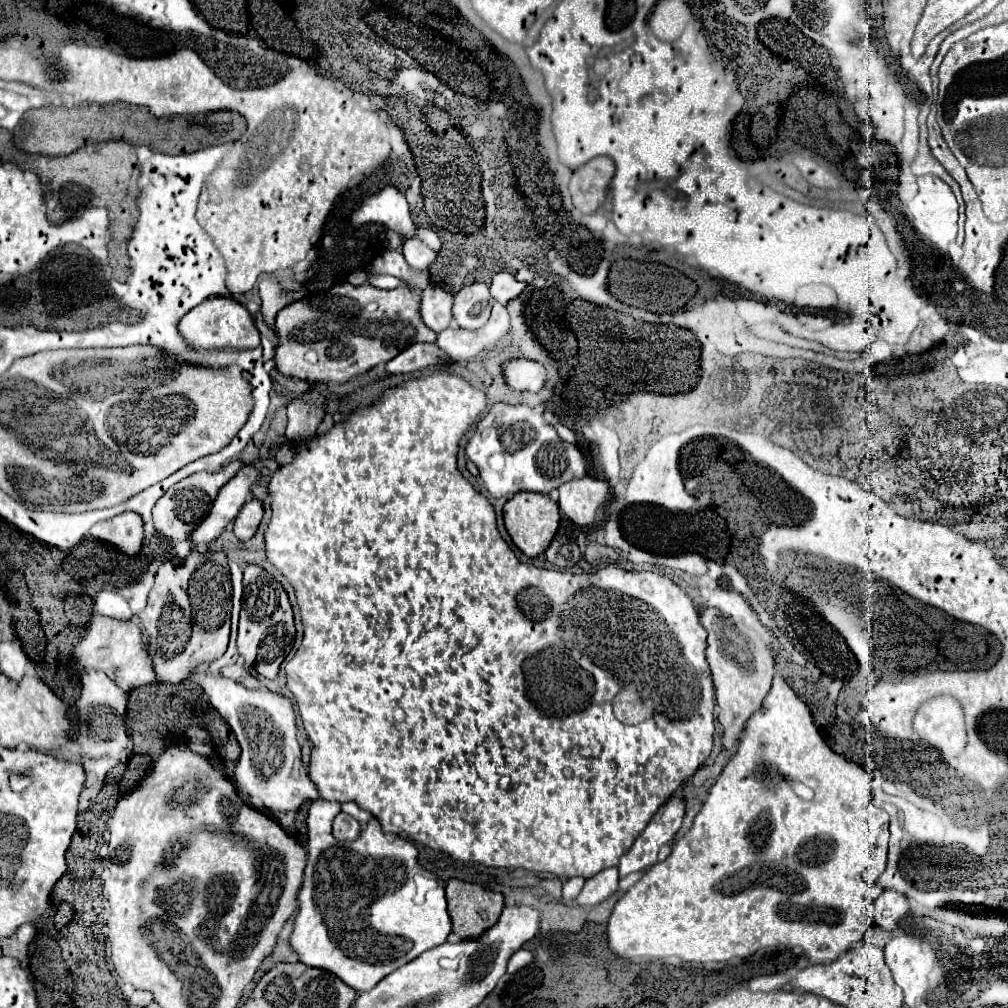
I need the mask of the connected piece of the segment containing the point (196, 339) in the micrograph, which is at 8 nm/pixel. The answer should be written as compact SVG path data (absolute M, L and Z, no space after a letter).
M214 297L204 303L214 303L214 305L200 303L198 307L188 311L178 321L178 331L190 349L196 349L196 351L212 351L212 349L244 351L244 349L254 349L260 345L260 335L258 335L258 329L254 327L252 315L240 301L232 301L228 297Z

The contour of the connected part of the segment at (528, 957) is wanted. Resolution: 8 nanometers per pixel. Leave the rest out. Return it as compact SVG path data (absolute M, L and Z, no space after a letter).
M520 949L520 951L516 951L516 953L510 957L508 969L510 969L510 973L514 973L514 971L518 971L518 969L530 965L530 963L532 963L532 953L526 951L526 949Z

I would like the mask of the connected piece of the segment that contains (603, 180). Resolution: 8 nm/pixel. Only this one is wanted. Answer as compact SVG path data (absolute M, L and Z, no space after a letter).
M594 157L586 165L578 167L570 181L570 195L574 205L584 213L596 211L606 197L612 175L614 163L610 157Z

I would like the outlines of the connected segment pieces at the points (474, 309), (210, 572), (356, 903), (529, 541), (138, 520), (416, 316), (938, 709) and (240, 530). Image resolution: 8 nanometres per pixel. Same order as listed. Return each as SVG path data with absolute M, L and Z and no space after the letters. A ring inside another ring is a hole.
M486 283L466 285L454 295L452 319L462 329L476 329L476 325L486 325L492 305L494 299L490 297Z
M192 551L180 565L164 563L156 573L148 605L140 613L142 627L150 637L148 651L158 683L184 683L192 677L192 669L220 659L228 647L230 613L232 581L222 553Z
M324 799L314 801L310 807L306 819L308 865L290 945L304 965L326 969L362 993L424 951L442 945L452 933L452 925L442 885L430 891L422 905L412 901L414 875L422 871L414 843L384 833L376 819L368 821L358 839L342 843L334 839L330 829L340 811L340 803Z
M516 493L510 501L506 501L504 505L504 525L506 531L510 533L514 545L526 553L528 557L536 557L540 553L544 553L550 545L550 541L556 535L556 529L560 525L560 513L558 513L558 505L554 501L550 501L548 495L540 495L540 493Z
M126 511L126 513L112 517L112 519L96 523L90 533L98 541L106 541L106 543L116 545L126 555L134 555L142 547L144 521L138 513Z
M336 283L330 291L320 291L320 293L312 293L312 295L306 295L304 299L300 301L292 301L290 305L286 305L282 311L278 311L276 315L276 321L274 321L274 367L284 375L284 377L290 377L290 379L298 379L298 381L306 381L306 383L314 383L314 385L332 385L332 383L346 383L350 377L354 375L360 375L360 373L366 373L368 369L380 365L382 361L390 361L392 357L396 357L400 353L400 349L406 349L414 343L436 343L436 333L430 331L422 319L420 319L420 313L418 313L418 307L420 307L420 297L418 295L412 295L408 291L408 287L400 287L400 289L392 289L392 291L384 291L384 289L378 289L370 283L366 285L360 285L360 287L354 287L350 283ZM306 349L314 349L318 353L318 363L308 363L304 361L304 351Z
M934 697L914 715L914 733L942 757L956 757L966 745L962 707L952 697Z
M252 499L248 501L238 517L234 519L234 535L240 539L240 541L248 541L252 539L252 535L256 533L260 521L262 521L262 515L264 515L264 509L262 509L262 503L258 499Z

